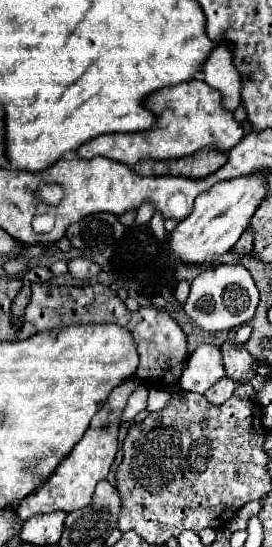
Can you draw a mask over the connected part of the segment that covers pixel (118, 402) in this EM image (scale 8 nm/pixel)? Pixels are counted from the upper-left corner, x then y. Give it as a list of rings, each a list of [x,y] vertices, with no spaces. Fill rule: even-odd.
[[[128,379],[124,385],[116,387],[108,401],[104,403],[104,407],[94,415],[92,423],[90,423],[90,429],[88,433],[82,437],[82,441],[72,449],[70,457],[64,459],[58,469],[54,471],[54,475],[48,479],[48,483],[44,487],[40,487],[38,491],[30,493],[28,497],[24,497],[18,505],[16,505],[16,517],[20,521],[26,521],[28,517],[32,515],[38,515],[38,513],[52,513],[52,511],[64,511],[64,513],[72,513],[72,511],[78,511],[86,505],[90,505],[92,501],[92,495],[94,495],[94,489],[96,489],[96,483],[106,479],[108,471],[110,471],[110,465],[116,457],[116,451],[118,451],[118,429],[120,429],[120,415],[122,415],[122,409],[126,407],[126,401],[128,397],[134,393],[134,389],[138,387],[138,381],[136,379]]]

